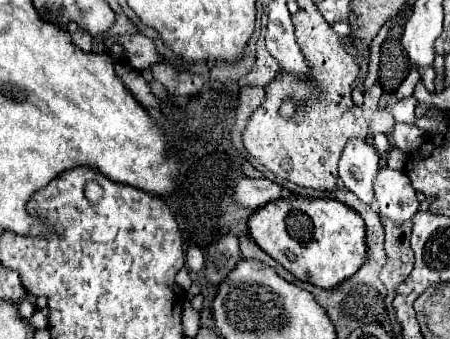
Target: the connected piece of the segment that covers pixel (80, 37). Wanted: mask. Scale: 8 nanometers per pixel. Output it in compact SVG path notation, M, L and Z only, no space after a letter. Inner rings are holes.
M72 22L70 26L66 26L66 30L78 48L82 48L84 52L92 52L92 36L84 28L80 28L76 22Z

